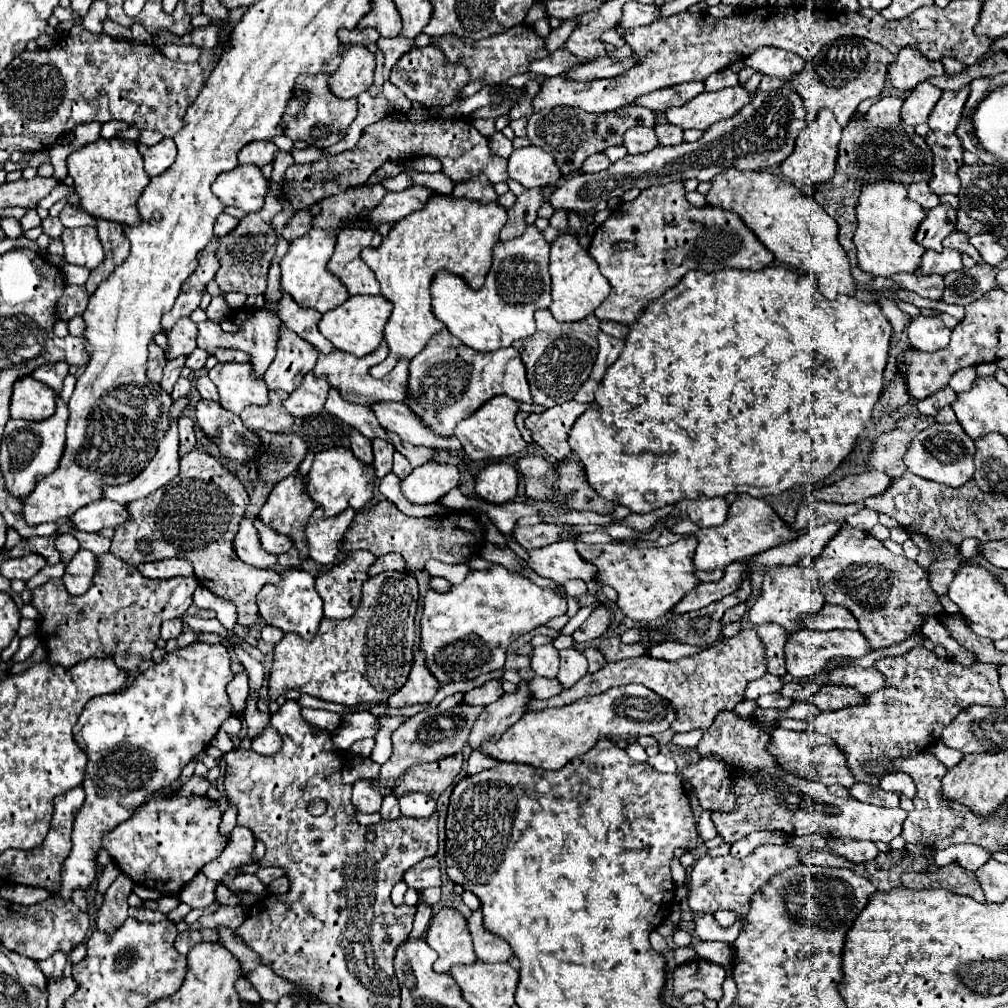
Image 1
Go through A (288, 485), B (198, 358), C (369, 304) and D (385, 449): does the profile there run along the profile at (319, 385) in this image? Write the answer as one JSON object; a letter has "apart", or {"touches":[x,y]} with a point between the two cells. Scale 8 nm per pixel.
{"A":"apart","B":"apart","C":"apart","D":"apart"}

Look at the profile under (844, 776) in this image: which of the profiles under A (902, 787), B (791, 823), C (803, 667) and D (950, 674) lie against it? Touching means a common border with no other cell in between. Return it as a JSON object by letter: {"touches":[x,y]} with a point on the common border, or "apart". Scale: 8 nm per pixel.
{"A":"apart","B":{"touches":[787,770]},"C":"apart","D":{"touches":[841,751]}}

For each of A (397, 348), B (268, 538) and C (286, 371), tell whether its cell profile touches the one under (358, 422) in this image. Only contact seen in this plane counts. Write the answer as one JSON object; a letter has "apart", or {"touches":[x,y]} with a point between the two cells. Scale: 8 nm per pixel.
{"A":"apart","B":"apart","C":"apart"}

